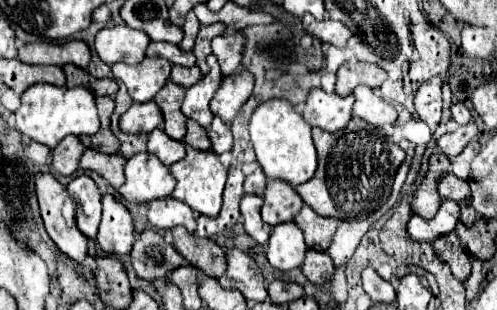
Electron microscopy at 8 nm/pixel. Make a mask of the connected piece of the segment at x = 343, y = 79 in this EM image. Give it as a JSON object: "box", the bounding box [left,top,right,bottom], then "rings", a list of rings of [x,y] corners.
{"box":[335,62,387,96],"rings":[[[347,62],[341,64],[341,68],[337,70],[337,88],[335,92],[339,96],[347,96],[353,94],[355,86],[365,84],[369,88],[379,88],[387,78],[387,72],[383,68],[379,68],[377,64],[369,64],[369,62]]]}

